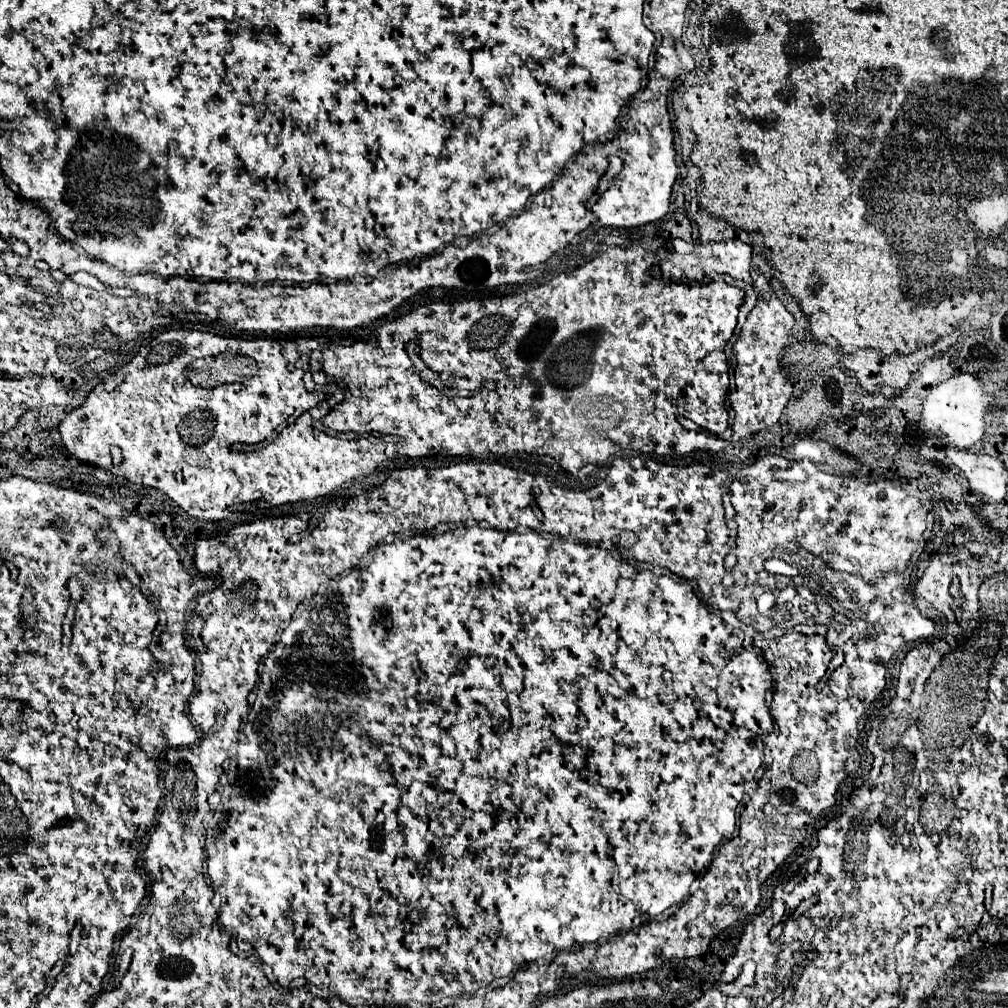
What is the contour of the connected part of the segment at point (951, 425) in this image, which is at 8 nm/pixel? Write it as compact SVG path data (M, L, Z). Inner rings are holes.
M960 374L960 378L950 378L942 384L936 384L932 392L928 392L928 396L924 398L922 418L920 418L922 428L930 434L938 432L938 438L944 440L946 444L952 444L956 448L970 448L986 432L984 416L986 412L992 412L990 400L992 398L982 390L974 374Z

